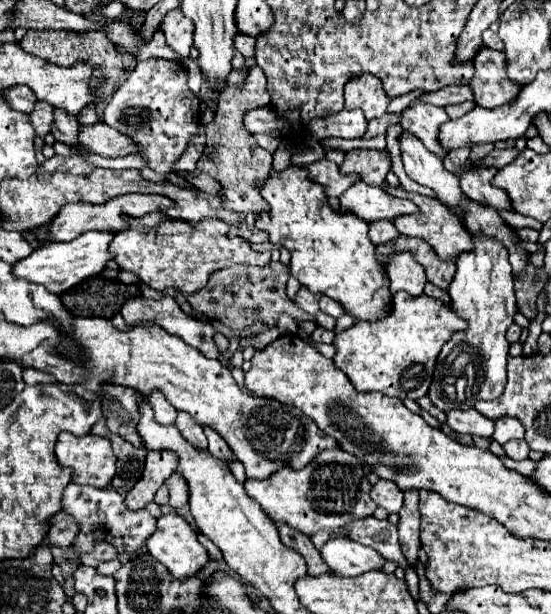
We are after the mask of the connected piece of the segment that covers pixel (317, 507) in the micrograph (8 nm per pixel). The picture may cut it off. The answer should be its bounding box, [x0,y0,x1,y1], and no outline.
[245,447,377,535]

